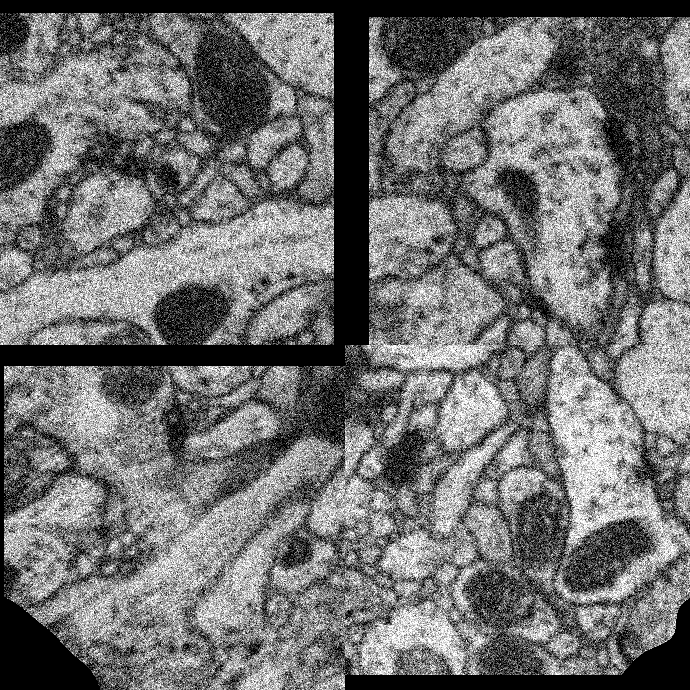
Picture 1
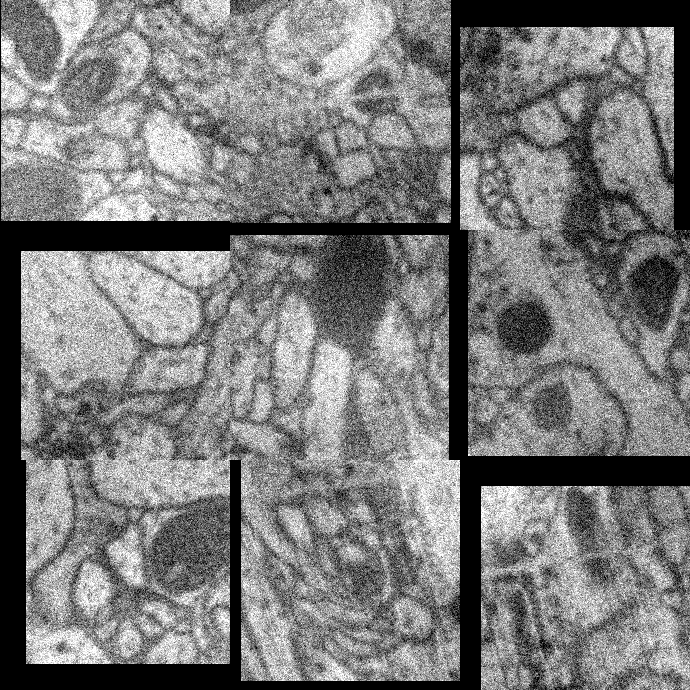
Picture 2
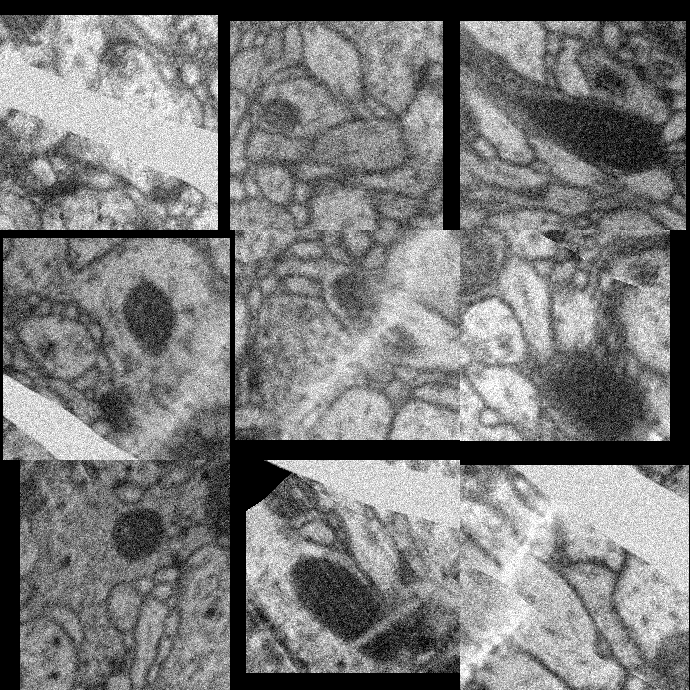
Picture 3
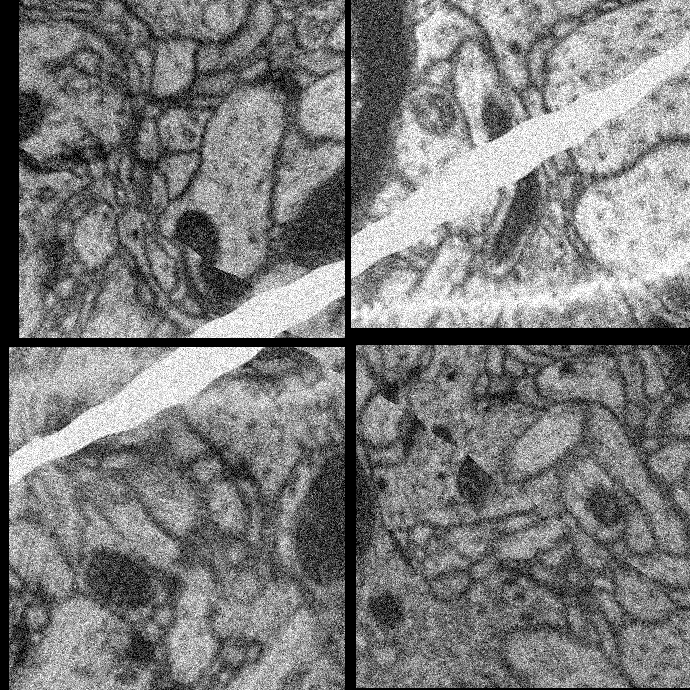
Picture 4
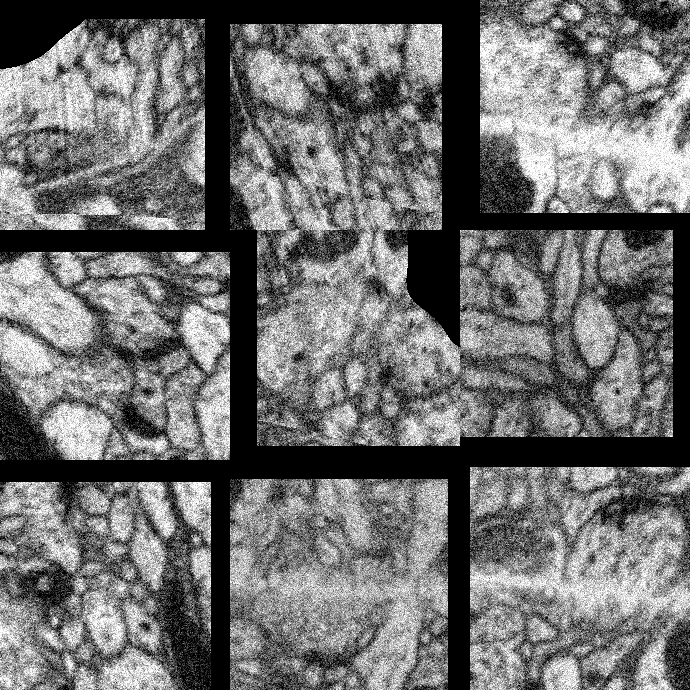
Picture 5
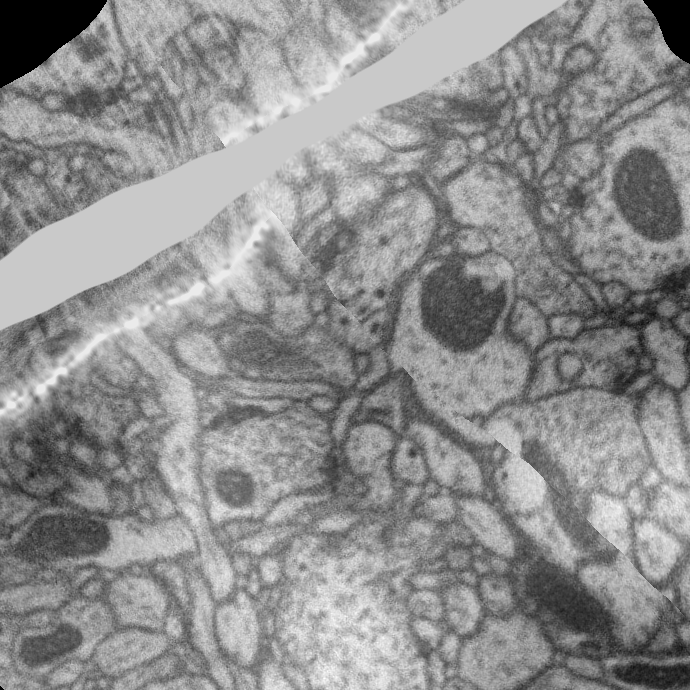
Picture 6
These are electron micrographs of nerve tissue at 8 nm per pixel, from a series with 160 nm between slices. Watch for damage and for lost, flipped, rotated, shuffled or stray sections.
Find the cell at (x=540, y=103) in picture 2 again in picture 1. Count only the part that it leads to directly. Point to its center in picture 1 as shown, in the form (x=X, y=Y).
(x=502, y=261)

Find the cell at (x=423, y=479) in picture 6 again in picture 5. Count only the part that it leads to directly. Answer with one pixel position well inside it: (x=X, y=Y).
(x=122, y=515)

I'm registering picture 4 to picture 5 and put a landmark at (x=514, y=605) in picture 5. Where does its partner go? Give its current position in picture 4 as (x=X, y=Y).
(x=375, y=488)

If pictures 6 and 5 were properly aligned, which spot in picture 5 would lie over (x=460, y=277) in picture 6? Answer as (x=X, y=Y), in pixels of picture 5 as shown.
(x=497, y=153)

